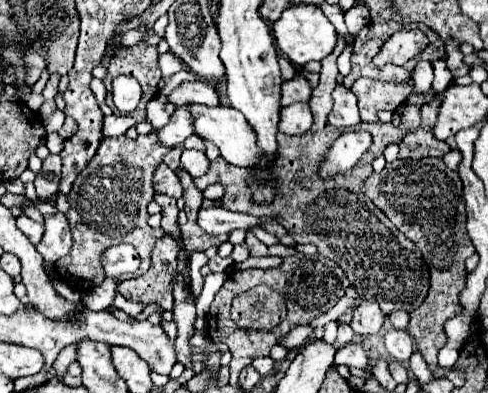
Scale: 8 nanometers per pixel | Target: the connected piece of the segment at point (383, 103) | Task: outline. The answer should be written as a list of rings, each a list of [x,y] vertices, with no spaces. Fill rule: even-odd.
[[[358,79],[352,85],[352,93],[358,97],[358,107],[362,121],[378,121],[380,109],[398,109],[410,95],[412,81],[406,85],[390,85],[374,79]]]

